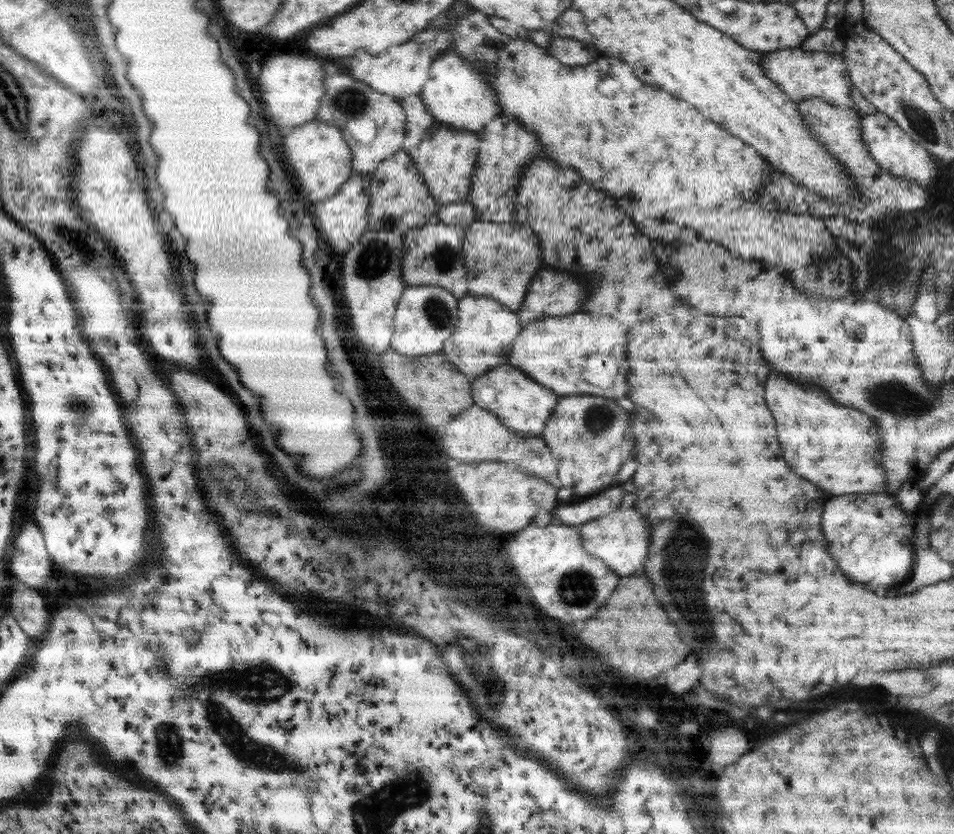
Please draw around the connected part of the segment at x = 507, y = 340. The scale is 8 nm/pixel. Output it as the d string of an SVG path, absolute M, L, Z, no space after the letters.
M465 295L457 301L455 328L443 344L441 354L465 376L477 376L508 362L508 352L519 334L519 317L496 300Z

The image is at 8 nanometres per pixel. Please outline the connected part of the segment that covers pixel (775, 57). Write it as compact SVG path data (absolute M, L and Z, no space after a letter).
M801 46L771 51L761 57L763 76L773 81L796 105L800 100L819 99L827 104L855 109L849 99L849 73L843 64L843 54L821 51L803 51Z

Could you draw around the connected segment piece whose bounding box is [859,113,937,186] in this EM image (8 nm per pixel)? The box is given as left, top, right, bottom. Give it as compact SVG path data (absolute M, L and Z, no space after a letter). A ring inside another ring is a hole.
M867 114L860 117L860 135L869 156L885 172L891 176L915 181L919 186L925 186L935 176L937 162L930 152L921 148L914 140L911 140L897 125L894 120L879 114Z

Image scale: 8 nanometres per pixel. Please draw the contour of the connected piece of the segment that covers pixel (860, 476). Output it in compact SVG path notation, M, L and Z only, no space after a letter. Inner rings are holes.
M771 369L764 380L763 398L775 418L783 460L795 474L831 496L883 493L886 472L878 465L878 428L874 420L834 403L823 391L802 385Z

